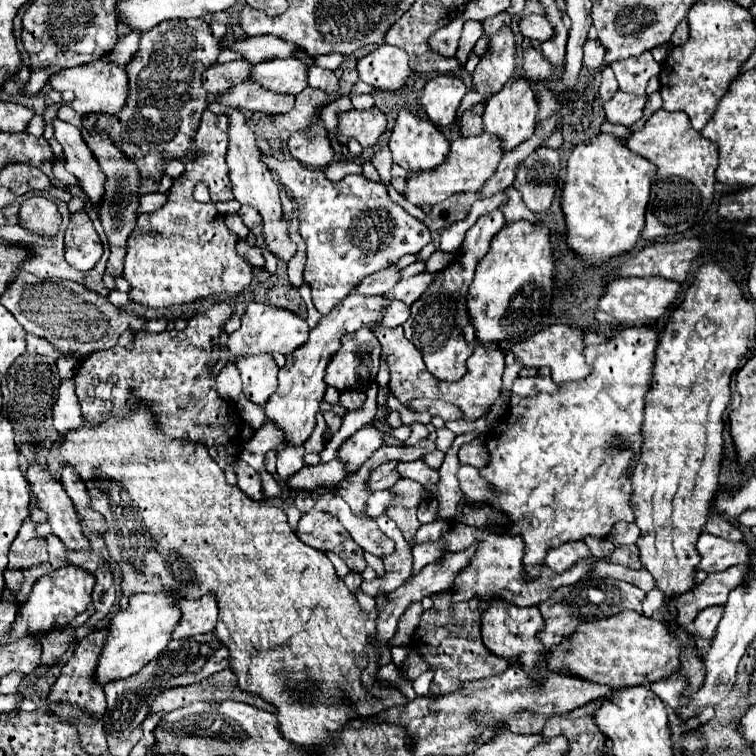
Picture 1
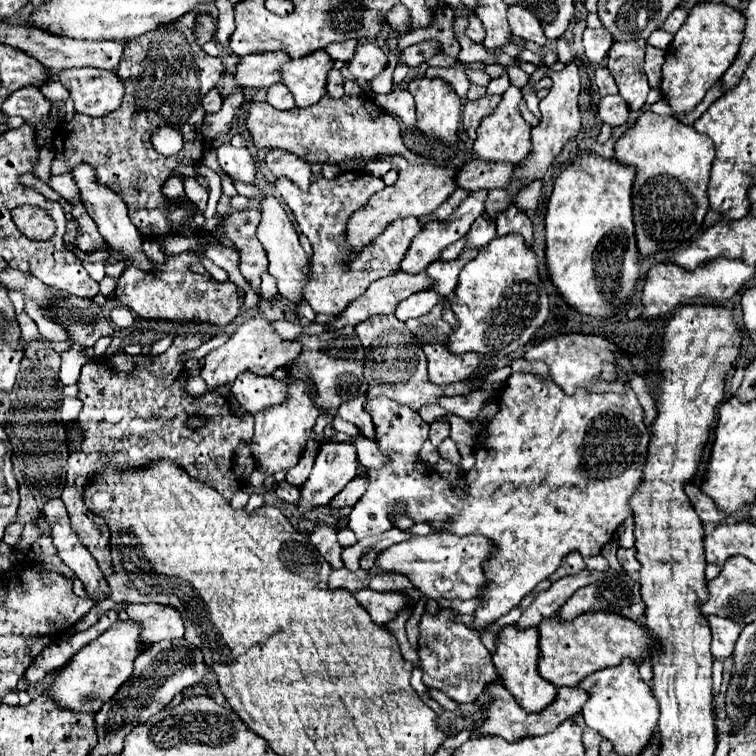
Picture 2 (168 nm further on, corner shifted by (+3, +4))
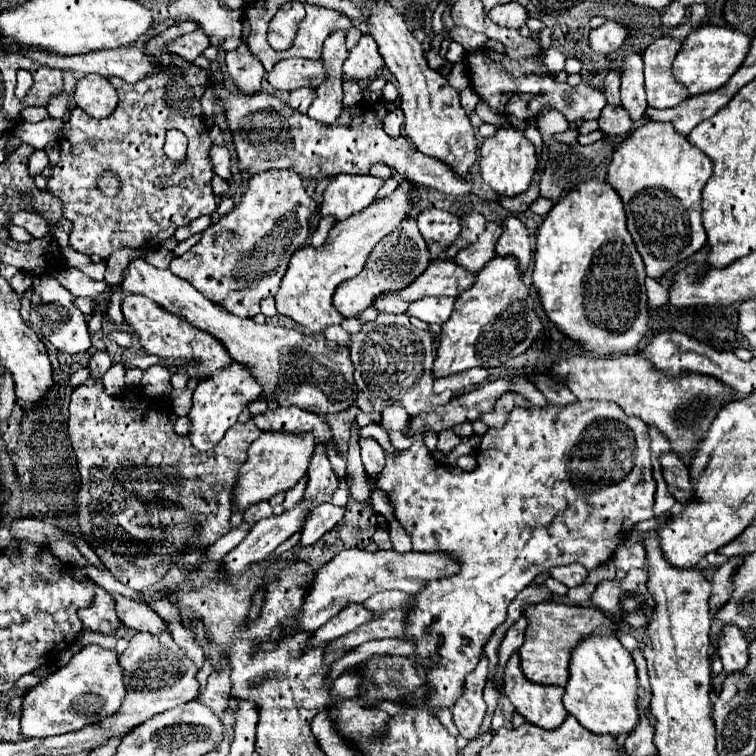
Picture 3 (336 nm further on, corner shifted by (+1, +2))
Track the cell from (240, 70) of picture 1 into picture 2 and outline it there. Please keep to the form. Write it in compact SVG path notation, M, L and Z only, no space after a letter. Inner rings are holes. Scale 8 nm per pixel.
M279 50L243 56L233 72L235 84L241 88L269 88L279 82L279 66L287 60L289 56Z

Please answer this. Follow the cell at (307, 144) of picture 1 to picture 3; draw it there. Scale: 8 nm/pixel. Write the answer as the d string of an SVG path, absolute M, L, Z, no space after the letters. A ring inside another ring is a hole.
M271 170L255 174L249 180L249 190L243 192L241 202L233 208L233 212L221 216L219 222L211 224L201 234L201 240L183 256L173 258L169 270L175 276L191 282L211 302L227 308L241 318L253 318L261 312L261 300L277 294L281 278L287 272L289 258L307 244L307 238L311 234L309 218L313 218L313 214L317 214L317 204L305 192L303 182L301 178L297 178L297 174L293 174L291 170Z

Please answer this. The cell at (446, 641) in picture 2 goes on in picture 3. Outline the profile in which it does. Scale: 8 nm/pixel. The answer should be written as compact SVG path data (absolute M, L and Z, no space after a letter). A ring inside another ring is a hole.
M483 656L479 666L475 668L475 672L471 672L467 678L465 694L461 698L457 698L455 706L451 708L453 722L465 740L473 740L479 736L483 718L487 714L487 704L483 700L483 688L487 682L487 668L489 668L489 662Z

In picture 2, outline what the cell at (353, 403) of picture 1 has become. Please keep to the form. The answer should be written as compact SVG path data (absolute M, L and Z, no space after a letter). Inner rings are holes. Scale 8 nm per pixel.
M361 396L361 398L355 398L355 400L351 400L351 402L343 402L337 412L339 412L339 416L341 416L343 420L355 424L365 438L375 438L373 420L371 420L371 416L367 414L367 410L363 408L363 404L365 404L365 398Z

